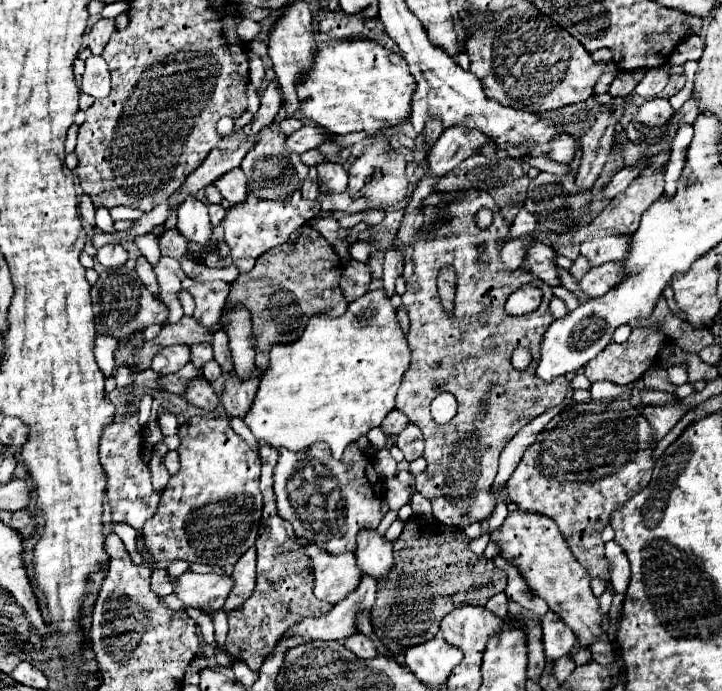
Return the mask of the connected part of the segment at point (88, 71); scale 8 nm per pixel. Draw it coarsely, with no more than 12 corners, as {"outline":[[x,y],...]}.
{"outline":[[91,54],[85,60],[81,92],[109,94],[107,62]]}

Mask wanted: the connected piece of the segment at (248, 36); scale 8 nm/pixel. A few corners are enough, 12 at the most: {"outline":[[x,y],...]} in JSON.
{"outline":[[241,18],[235,22],[237,36],[251,42],[261,30],[257,22]]}

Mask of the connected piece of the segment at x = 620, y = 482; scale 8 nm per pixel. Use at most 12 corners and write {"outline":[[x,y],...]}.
{"outline":[[627,400],[573,404],[505,484],[607,582],[601,532],[649,484]]}

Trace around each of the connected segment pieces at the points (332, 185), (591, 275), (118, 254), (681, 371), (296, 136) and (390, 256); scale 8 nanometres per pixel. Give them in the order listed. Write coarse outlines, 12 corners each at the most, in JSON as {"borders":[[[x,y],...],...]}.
{"borders":[[[339,162],[315,166],[321,192],[343,192],[347,170]],[[619,264],[591,268],[577,280],[579,290],[595,298],[615,286],[625,272]],[[105,244],[95,260],[107,268],[119,268],[127,260],[121,244]],[[683,364],[669,366],[667,376],[671,384],[687,382]],[[305,122],[285,138],[287,152],[303,154],[325,140],[317,124]],[[395,246],[385,250],[383,290],[395,294],[395,282],[403,272],[403,254]]]}

